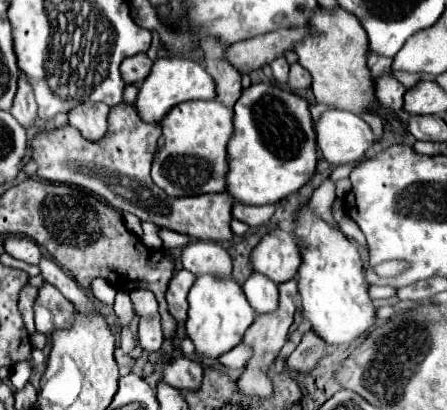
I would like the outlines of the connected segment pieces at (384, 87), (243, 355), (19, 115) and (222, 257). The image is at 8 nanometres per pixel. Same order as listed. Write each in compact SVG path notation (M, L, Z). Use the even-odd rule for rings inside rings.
M391 73L383 75L377 83L375 83L375 97L379 101L379 105L385 111L393 111L399 113L403 109L403 95L405 95L405 87L395 81L391 77Z
M239 343L229 353L225 353L219 359L219 363L229 371L241 371L245 367L245 363L249 361L249 357L253 357L253 349L249 349L249 345L245 345L245 343Z
M21 73L21 79L19 79L19 89L17 89L17 95L15 95L15 101L13 101L13 107L9 111L25 129L29 127L35 127L35 121L37 121L37 103L35 103L35 97L33 97L33 91L25 79L25 75Z
M191 241L183 247L179 259L197 277L203 273L227 277L231 273L231 255L215 241Z

